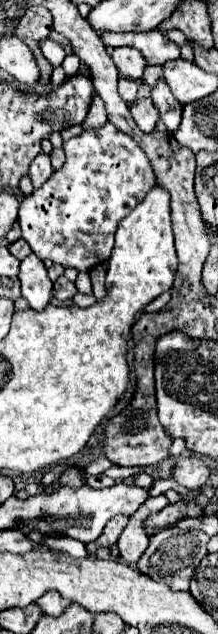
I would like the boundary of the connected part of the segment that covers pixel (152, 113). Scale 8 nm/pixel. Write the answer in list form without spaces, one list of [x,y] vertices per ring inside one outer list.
[[[140,98],[140,100],[132,102],[130,112],[132,112],[132,118],[136,120],[136,124],[140,126],[142,132],[154,130],[156,122],[158,122],[158,108],[154,106],[152,98]]]

